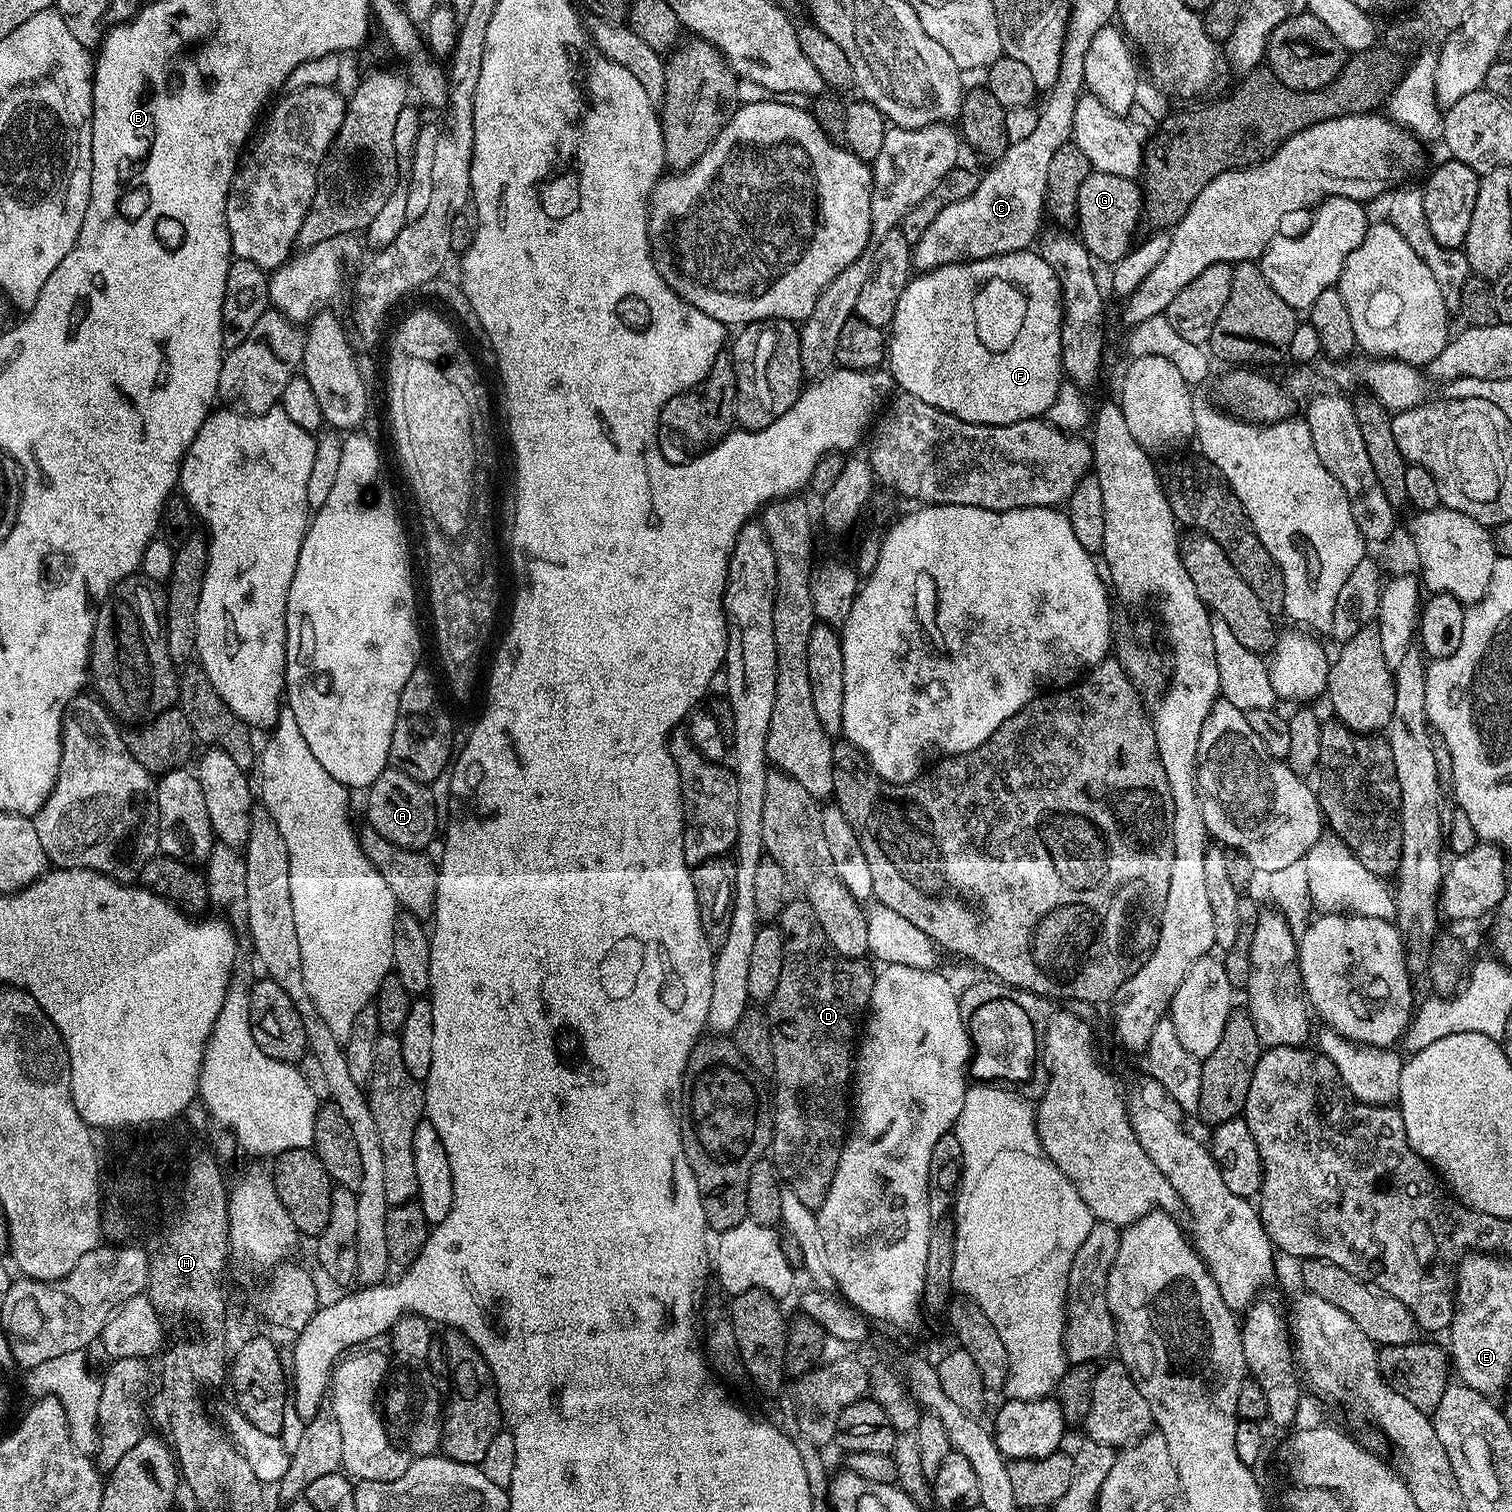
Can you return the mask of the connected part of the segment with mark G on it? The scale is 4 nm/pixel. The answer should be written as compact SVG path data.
M1093 171L1082 182L1076 203L1078 239L1086 246L1093 261L1114 266L1134 247L1132 235L1142 224L1142 188L1136 180L1118 178L1118 174Z

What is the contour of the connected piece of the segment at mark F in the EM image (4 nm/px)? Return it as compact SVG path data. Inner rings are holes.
M1039 251L1007 252L1001 256L968 260L964 264L947 264L941 268L932 268L929 272L913 275L902 290L902 298L898 298L898 306L894 306L894 318L886 336L886 368L892 373L895 387L900 392L909 392L914 398L922 398L922 402L930 402L930 406L940 408L943 412L949 412L951 416L957 416L966 422L1013 424L1023 420L1034 420L1047 414L1065 379L1064 347L1060 341L1063 313L1064 306L1060 298L1060 283L1056 272L1050 270L1050 266L1046 266Z

